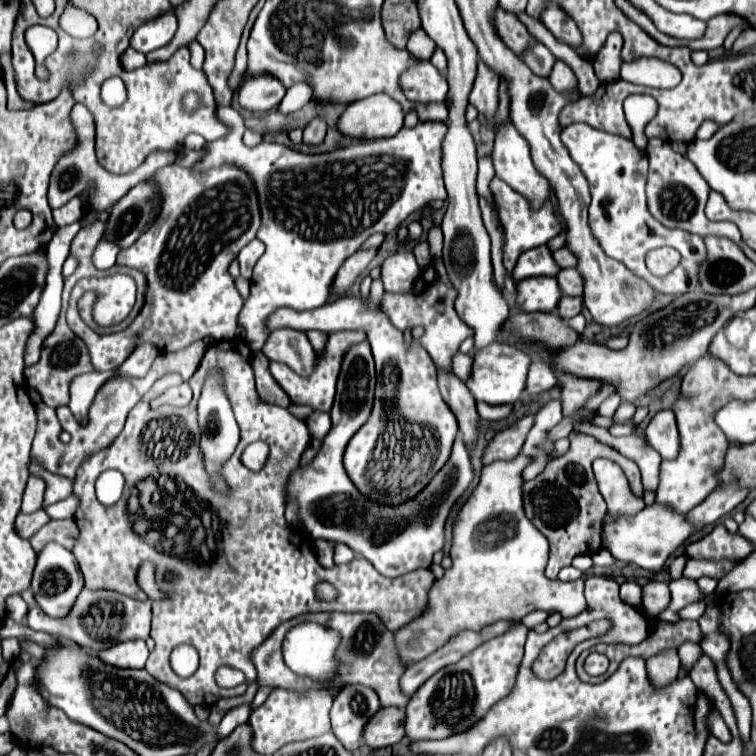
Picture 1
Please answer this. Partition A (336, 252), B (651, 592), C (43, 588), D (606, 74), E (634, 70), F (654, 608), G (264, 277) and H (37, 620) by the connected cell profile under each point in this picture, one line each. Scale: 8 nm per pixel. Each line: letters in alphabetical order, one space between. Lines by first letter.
A G
B F
C
D
E
H

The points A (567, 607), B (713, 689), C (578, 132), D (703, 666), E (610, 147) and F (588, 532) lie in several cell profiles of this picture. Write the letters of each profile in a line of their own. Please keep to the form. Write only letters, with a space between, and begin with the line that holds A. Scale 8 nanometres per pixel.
A
B D
C E
F

